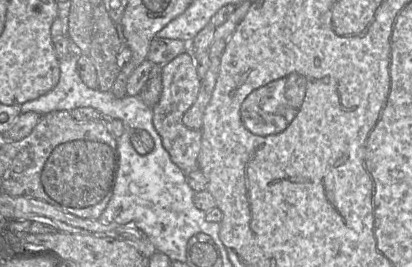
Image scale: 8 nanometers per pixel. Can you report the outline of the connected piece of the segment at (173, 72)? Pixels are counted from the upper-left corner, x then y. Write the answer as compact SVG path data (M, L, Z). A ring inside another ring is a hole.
M185 51L162 66L162 93L153 109L153 125L162 138L171 160L184 172L200 169L198 157L201 151L202 131L190 129L183 123L183 115L195 103L201 79L198 76L192 51Z

